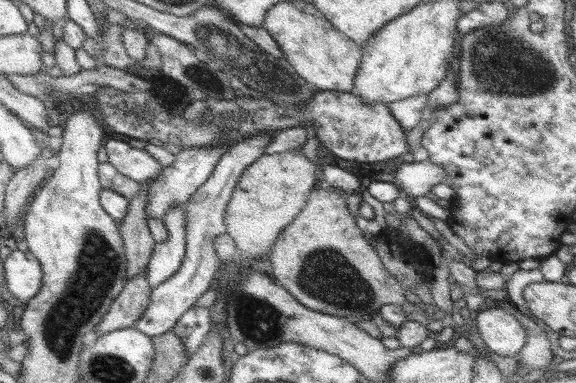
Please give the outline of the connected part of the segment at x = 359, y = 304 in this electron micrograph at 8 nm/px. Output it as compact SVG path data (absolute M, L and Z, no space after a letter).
M319 185L307 199L301 212L287 225L277 237L267 258L273 267L275 283L286 289L301 305L310 311L329 316L341 317L355 324L361 320L369 320L378 313L382 305L401 305L407 311L418 311L415 305L408 303L405 289L399 280L387 271L376 249L365 239L365 235L357 226L356 217L347 209L347 195L341 191Z

